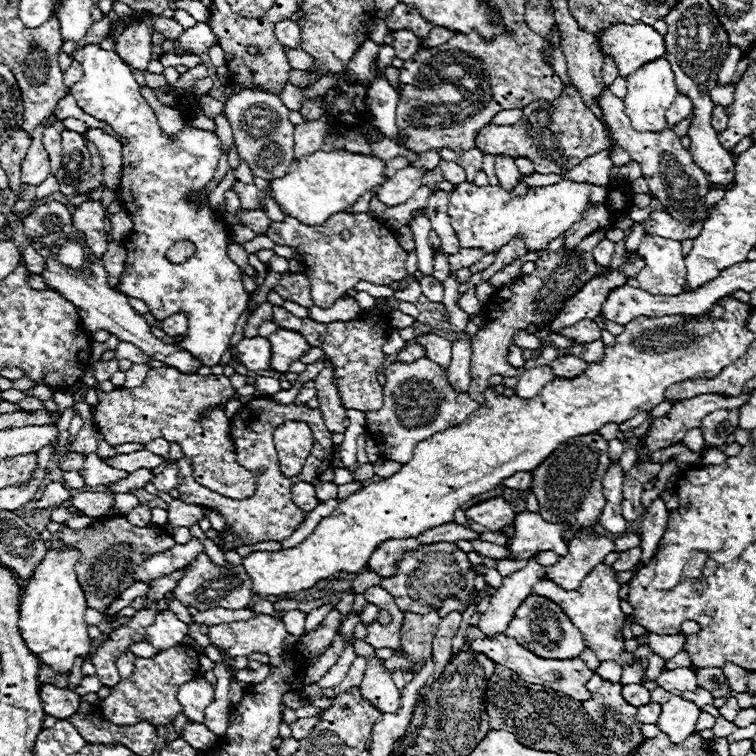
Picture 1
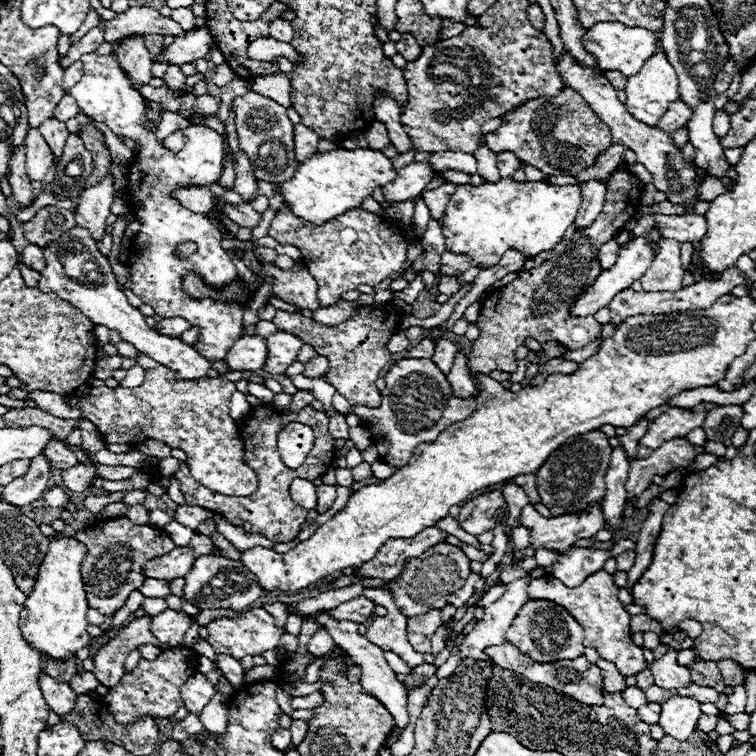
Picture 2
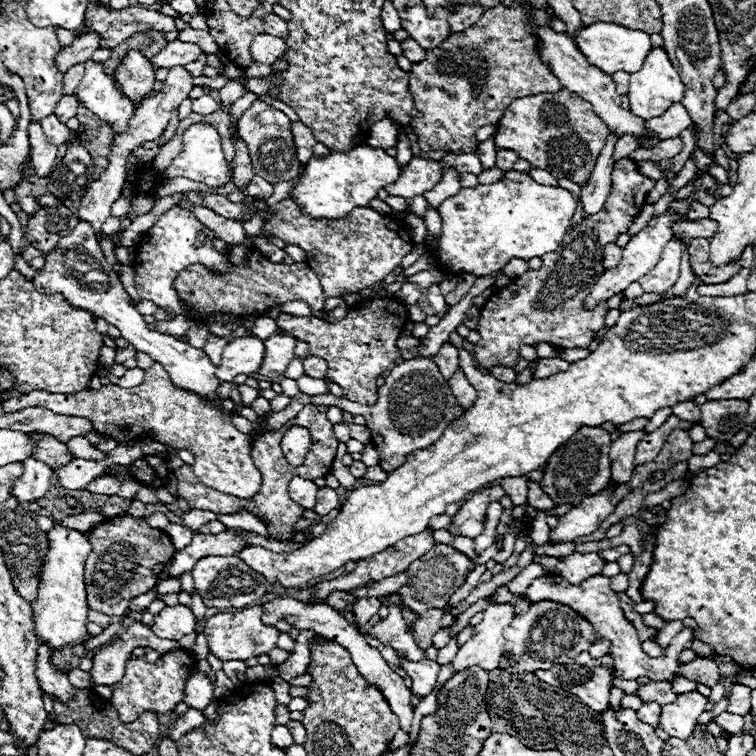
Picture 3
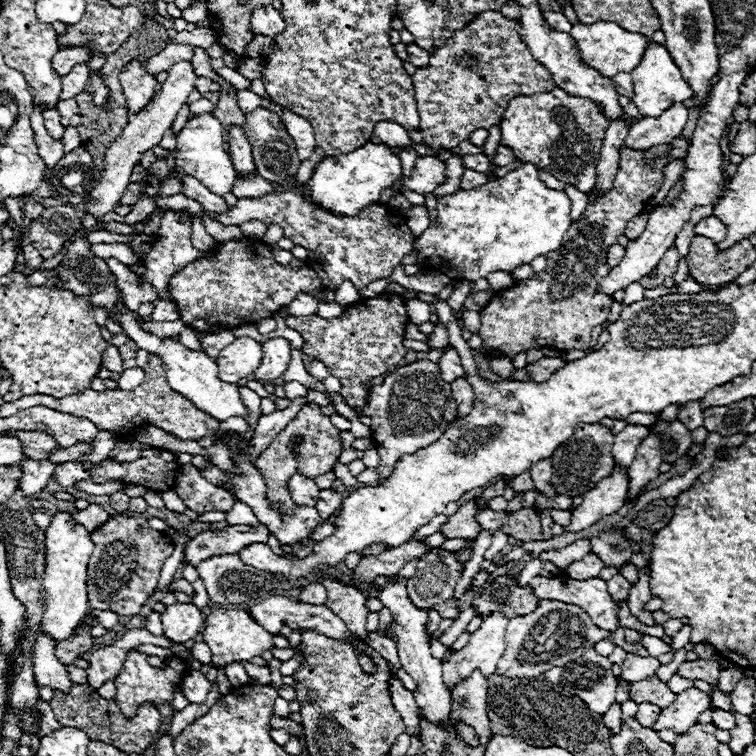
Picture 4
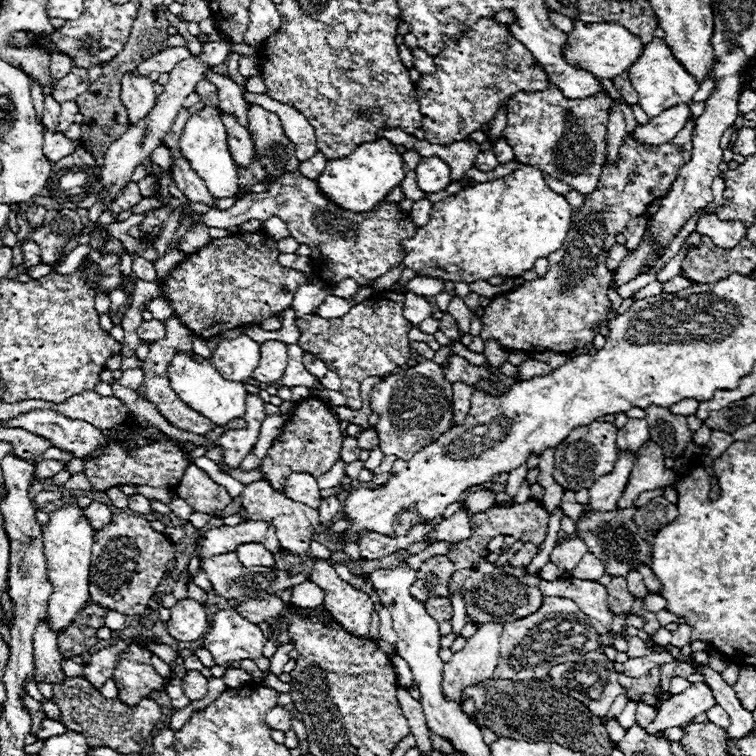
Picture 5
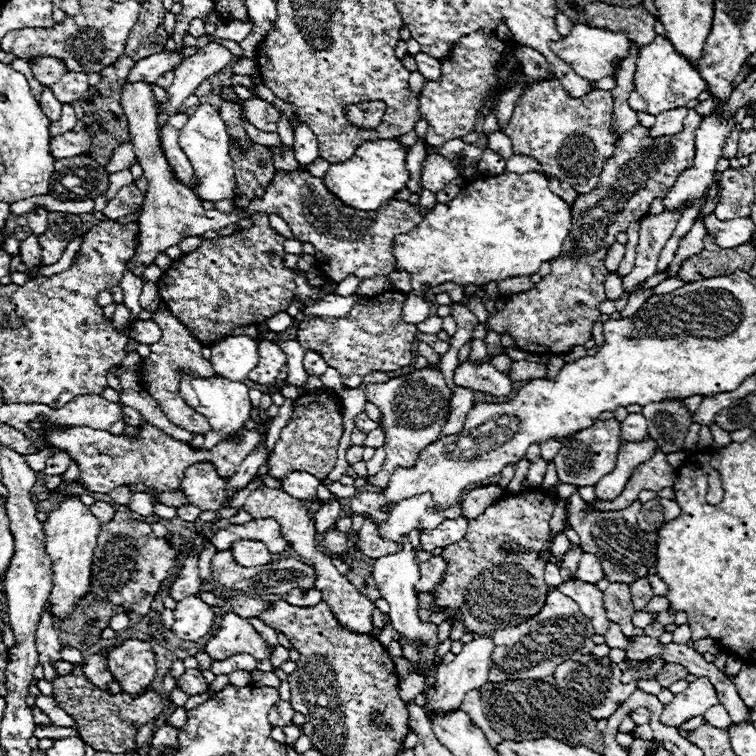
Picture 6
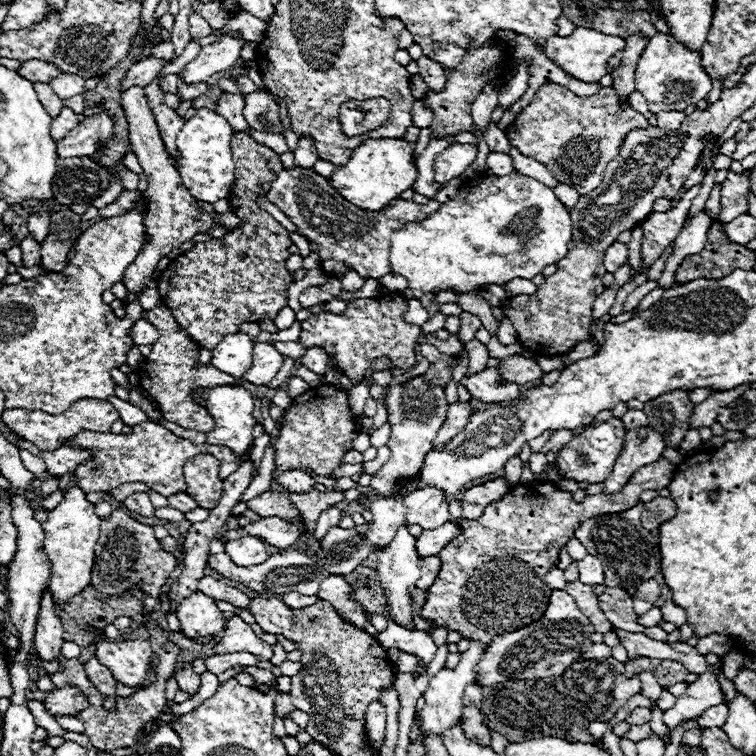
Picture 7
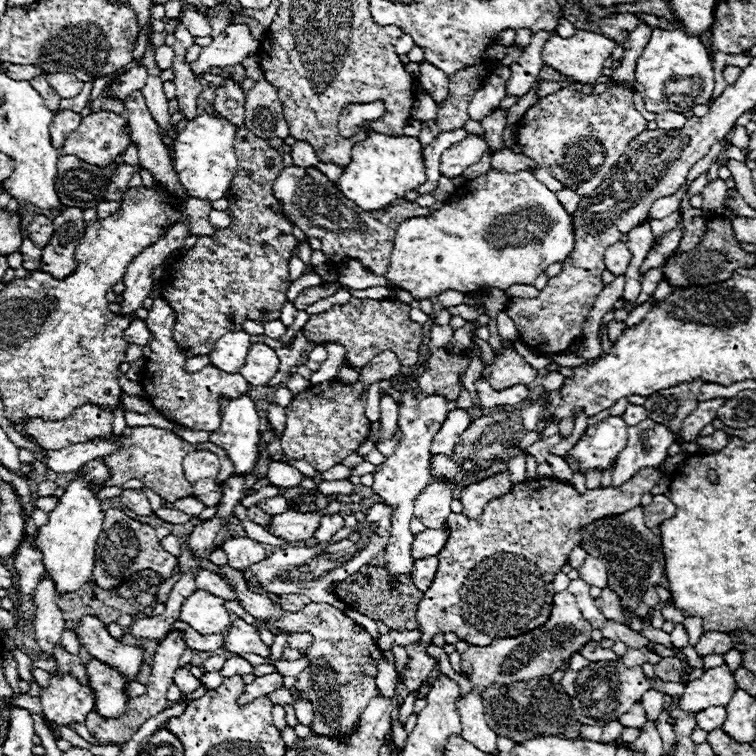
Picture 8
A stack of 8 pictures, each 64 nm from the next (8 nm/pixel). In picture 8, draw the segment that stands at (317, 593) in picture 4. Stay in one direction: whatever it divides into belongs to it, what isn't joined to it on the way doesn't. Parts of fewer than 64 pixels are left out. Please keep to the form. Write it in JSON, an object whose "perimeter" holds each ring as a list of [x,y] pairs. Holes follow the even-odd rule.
{"perimeter":[[[286,594],[286,596],[272,596],[274,604],[284,608],[286,612],[296,612],[302,610],[306,604],[310,604],[312,600],[308,596],[300,596],[300,594]]]}

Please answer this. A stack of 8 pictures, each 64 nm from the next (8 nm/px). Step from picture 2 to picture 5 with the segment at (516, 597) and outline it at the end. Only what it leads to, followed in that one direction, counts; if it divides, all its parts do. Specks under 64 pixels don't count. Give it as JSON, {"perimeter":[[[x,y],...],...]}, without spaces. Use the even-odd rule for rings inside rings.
{"perimeter":[[[486,624],[484,628],[478,628],[478,632],[468,638],[466,646],[452,656],[450,662],[442,666],[442,694],[446,700],[460,702],[462,692],[466,686],[476,686],[488,680],[498,664],[498,652],[500,652],[500,642],[498,636],[502,632],[502,624]]]}

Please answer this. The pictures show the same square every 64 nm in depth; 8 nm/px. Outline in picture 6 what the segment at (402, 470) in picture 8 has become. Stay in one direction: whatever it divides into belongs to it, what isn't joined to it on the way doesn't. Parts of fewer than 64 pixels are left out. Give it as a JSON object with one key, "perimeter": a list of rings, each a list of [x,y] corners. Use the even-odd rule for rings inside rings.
{"perimeter":[[[430,366],[424,370],[414,370],[412,374],[404,374],[398,378],[392,378],[384,384],[370,384],[368,386],[368,400],[374,402],[382,412],[382,428],[386,430],[384,450],[386,450],[386,462],[382,464],[382,470],[374,476],[370,476],[370,484],[378,488],[388,488],[390,476],[394,474],[396,466],[400,468],[412,468],[420,456],[420,450],[430,446],[438,440],[438,434],[442,432],[444,422],[448,420],[450,410],[450,390],[438,370],[432,370]],[[400,536],[400,544],[404,546],[400,552],[382,556],[382,558],[378,558],[374,562],[372,576],[376,580],[376,586],[380,588],[382,598],[390,604],[390,622],[394,624],[394,628],[398,632],[402,632],[404,636],[408,636],[408,638],[424,638],[430,644],[428,668],[420,670],[420,674],[422,674],[422,672],[430,672],[430,664],[432,664],[432,660],[436,656],[436,646],[438,646],[436,630],[438,630],[438,626],[436,624],[422,624],[420,618],[418,618],[418,600],[416,600],[414,584],[416,584],[416,580],[420,580],[420,570],[418,570],[418,562],[416,562],[416,552],[414,552],[408,536]]]}

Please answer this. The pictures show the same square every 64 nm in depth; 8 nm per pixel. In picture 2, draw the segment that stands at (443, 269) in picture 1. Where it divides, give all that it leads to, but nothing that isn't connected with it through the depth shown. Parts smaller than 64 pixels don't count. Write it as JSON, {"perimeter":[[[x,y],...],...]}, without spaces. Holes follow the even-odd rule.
{"perimeter":[[[436,252],[420,254],[420,256],[414,260],[412,270],[414,270],[414,272],[430,270],[430,272],[434,272],[434,274],[440,274],[440,254],[436,254]]]}

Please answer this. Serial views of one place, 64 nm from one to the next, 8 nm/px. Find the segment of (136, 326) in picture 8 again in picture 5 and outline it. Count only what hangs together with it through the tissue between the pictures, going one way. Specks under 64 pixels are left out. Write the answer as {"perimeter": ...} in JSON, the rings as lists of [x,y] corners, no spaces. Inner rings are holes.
{"perimeter":[[[148,320],[148,322],[142,322],[140,326],[138,326],[138,338],[140,340],[144,340],[144,342],[154,342],[154,340],[160,340],[162,336],[164,336],[164,332],[166,332],[166,328],[164,328],[164,324],[162,322],[158,322],[158,320]]]}

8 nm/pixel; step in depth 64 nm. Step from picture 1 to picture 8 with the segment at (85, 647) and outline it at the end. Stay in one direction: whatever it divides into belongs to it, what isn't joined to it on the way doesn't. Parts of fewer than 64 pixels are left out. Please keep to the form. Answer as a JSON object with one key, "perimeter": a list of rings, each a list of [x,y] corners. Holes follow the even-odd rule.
{"perimeter":[[[104,458],[90,460],[88,464],[84,464],[78,476],[66,486],[58,506],[48,514],[48,524],[40,526],[40,536],[36,538],[34,546],[42,552],[42,560],[58,592],[72,592],[74,588],[80,588],[80,584],[84,584],[88,578],[92,578],[94,548],[104,524],[104,512],[100,510],[102,502],[96,498],[96,494],[110,478],[112,474]],[[90,482],[94,482],[94,486],[90,486]]]}

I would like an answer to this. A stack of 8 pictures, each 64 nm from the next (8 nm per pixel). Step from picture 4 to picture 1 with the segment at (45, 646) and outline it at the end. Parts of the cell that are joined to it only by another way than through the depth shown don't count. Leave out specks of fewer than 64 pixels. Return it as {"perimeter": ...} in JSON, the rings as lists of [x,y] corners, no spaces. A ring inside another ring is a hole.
{"perimeter":[[[44,684],[40,688],[40,698],[44,702],[44,712],[56,716],[60,720],[72,716],[80,704],[80,696],[68,688],[56,688],[52,684]]]}

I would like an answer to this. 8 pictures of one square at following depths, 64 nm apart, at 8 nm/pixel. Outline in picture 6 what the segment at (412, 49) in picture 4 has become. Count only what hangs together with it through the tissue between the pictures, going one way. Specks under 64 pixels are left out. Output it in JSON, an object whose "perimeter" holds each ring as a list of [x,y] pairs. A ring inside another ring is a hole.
{"perimeter":[[[420,52],[420,54],[414,56],[414,60],[416,60],[416,64],[418,64],[418,72],[420,72],[426,80],[430,80],[430,82],[440,80],[440,62],[438,62],[436,58]]]}

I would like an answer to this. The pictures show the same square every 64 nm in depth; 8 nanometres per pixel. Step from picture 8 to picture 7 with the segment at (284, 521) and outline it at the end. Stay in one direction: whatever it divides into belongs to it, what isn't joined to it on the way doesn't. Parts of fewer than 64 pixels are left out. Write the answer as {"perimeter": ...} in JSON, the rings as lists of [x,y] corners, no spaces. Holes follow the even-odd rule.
{"perimeter":[[[270,516],[270,518],[250,524],[246,528],[224,532],[222,542],[234,540],[236,536],[260,536],[260,538],[264,538],[266,544],[272,544],[276,548],[290,548],[304,536],[304,532],[300,530],[300,522],[290,522],[290,520],[282,520],[278,516]]]}

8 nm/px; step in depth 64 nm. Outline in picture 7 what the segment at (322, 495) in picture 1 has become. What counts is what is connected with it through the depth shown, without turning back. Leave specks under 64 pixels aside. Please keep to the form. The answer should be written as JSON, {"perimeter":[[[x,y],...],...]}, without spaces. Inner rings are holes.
{"perimeter":[[[332,506],[332,508],[324,510],[324,512],[320,514],[318,522],[316,522],[316,530],[312,532],[312,534],[314,534],[314,538],[316,538],[318,542],[320,542],[320,540],[324,540],[326,532],[328,532],[330,528],[338,526],[338,522],[340,522],[340,520],[342,520],[342,514],[340,514],[340,510],[338,510],[336,506]]]}

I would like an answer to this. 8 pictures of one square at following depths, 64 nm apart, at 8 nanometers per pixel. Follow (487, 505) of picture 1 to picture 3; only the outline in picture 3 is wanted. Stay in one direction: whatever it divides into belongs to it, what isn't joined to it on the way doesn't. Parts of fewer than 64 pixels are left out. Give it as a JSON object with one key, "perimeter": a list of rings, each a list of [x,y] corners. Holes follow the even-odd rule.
{"perimeter":[[[492,486],[470,498],[464,506],[460,506],[458,514],[452,516],[452,524],[448,532],[452,536],[466,536],[466,538],[476,538],[484,530],[484,514],[486,506],[494,500],[500,500],[504,496],[502,486]]]}

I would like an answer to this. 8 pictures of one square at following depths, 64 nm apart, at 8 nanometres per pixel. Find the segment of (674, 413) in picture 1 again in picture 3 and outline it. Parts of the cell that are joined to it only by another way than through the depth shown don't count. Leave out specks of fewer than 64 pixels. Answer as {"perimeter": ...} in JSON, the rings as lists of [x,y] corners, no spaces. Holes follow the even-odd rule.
{"perimeter":[[[672,414],[660,428],[656,428],[656,430],[650,432],[650,434],[646,434],[646,436],[638,442],[634,466],[642,466],[644,462],[652,462],[652,460],[658,456],[664,440],[666,440],[668,432],[672,432],[672,428],[690,428],[690,424],[678,420],[678,418]]]}

